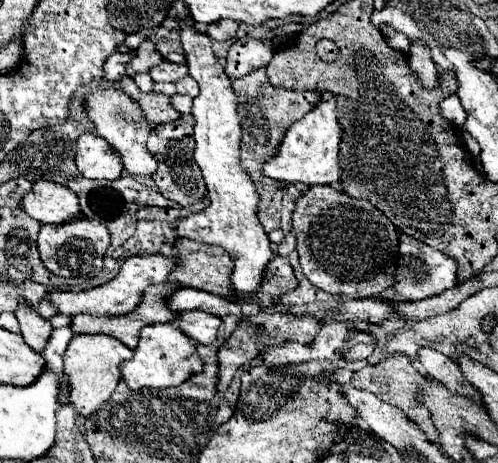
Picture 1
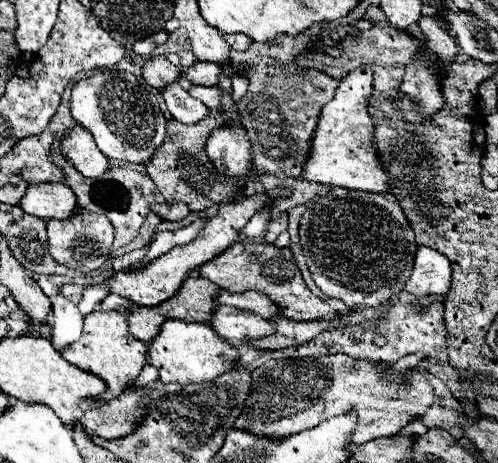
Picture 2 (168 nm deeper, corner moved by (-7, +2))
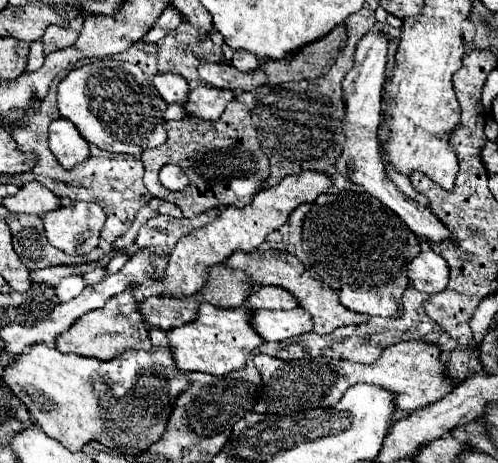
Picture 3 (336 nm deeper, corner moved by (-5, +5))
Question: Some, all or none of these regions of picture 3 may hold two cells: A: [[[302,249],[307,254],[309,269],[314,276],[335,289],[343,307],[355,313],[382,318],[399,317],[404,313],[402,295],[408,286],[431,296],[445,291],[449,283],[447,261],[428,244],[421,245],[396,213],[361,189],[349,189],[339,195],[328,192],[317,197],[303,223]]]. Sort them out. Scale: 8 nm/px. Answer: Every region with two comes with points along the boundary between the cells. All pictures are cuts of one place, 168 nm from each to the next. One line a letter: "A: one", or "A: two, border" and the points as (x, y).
A: two, border (421, 245), (420, 252), (407, 266), (408, 283), (410, 285)

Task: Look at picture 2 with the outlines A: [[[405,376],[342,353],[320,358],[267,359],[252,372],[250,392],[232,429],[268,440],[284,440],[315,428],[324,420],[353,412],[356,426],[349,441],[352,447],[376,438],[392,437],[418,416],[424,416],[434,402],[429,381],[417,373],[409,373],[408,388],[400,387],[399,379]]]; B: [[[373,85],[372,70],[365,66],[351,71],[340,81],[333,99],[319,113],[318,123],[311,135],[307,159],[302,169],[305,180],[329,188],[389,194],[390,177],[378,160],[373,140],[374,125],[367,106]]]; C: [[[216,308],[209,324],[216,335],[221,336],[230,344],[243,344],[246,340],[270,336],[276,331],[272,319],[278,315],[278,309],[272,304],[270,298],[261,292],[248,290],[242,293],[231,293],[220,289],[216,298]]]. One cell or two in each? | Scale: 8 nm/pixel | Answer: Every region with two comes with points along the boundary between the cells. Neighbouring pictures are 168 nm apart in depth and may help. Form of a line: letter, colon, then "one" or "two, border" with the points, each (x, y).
A: one
B: one
C: two, border (218, 305), (231, 305), (271, 319)

